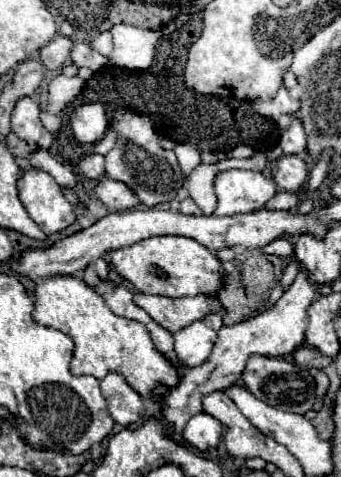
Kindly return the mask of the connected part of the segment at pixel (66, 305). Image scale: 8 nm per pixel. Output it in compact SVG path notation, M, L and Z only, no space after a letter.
M53 276L35 282L35 308L31 312L33 320L41 326L61 330L75 342L75 352L71 358L73 374L91 374L103 378L107 372L117 372L125 376L131 388L135 388L143 398L153 398L151 392L155 384L163 382L173 388L179 382L177 370L155 350L147 328L141 322L115 316L105 300L77 276Z

